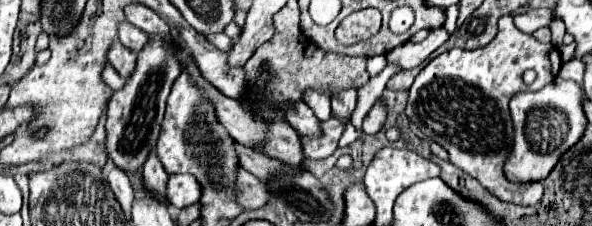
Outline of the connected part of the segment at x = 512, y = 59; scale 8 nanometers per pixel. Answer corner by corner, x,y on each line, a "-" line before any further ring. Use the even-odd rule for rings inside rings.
502,16
498,20
498,34
494,36
494,40
482,48
476,50
462,50
462,48
452,48
440,56
436,56
422,72
420,76
414,80
412,88
410,88
410,98
408,98
408,106
406,106
406,116
410,118
410,122
414,122
428,140
440,144
446,152
448,152
448,160
462,168
466,174
474,176
486,190
490,190
496,198
504,200
504,202
512,202
512,204
520,204
520,206
530,206
536,204
542,198
542,182
532,182
532,184
512,184
510,180
506,180
502,166
506,156
510,154
512,148
512,120
510,120
510,110
508,110
508,102
516,92
524,92
524,90
540,90
546,84
550,84
562,66
562,58
558,54
558,50
552,44
542,44
538,42
532,34
524,34
520,32
514,24
510,16
-
526,70
536,70
536,80
532,84
524,84
522,74

